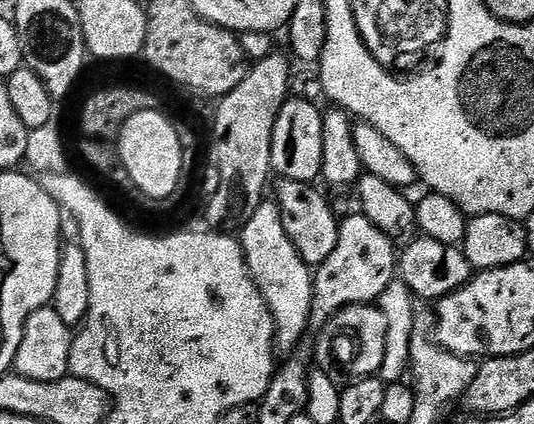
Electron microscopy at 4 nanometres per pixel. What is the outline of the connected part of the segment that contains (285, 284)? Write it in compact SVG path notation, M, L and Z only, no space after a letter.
M264 201L259 204L253 217L249 217L249 221L241 229L241 242L249 273L257 289L263 294L275 322L278 346L297 346L303 330L306 332L311 322L313 271L297 253L293 241L289 241L285 225L281 221L281 213L274 202Z

